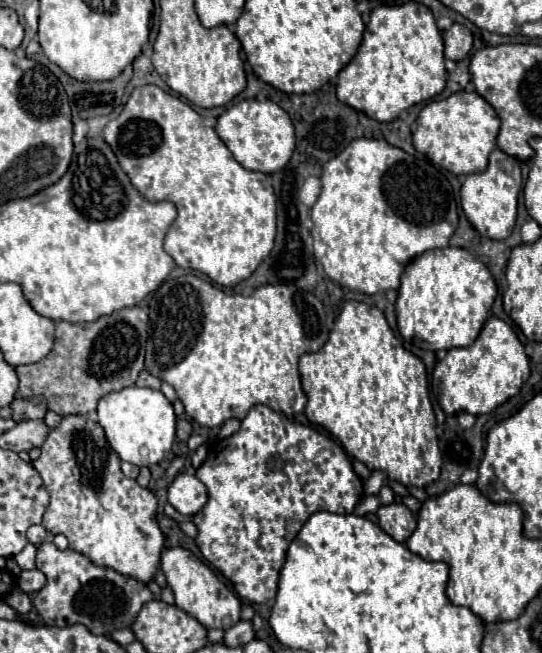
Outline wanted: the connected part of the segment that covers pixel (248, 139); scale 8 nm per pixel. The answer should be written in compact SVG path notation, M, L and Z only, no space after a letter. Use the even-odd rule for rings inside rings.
M244 99L232 105L224 115L218 117L216 135L224 141L224 145L232 151L234 159L246 167L248 171L260 173L278 173L286 167L292 157L296 139L294 139L294 125L284 109L280 109L270 99Z

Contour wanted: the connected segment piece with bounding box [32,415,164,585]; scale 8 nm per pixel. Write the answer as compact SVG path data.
M70 415L62 417L62 423L50 431L42 445L40 457L32 463L40 473L46 491L50 493L50 505L46 507L42 527L52 535L66 535L68 547L86 555L94 565L110 567L120 575L132 577L140 583L150 583L160 569L160 555L164 551L164 535L156 521L158 501L156 497L140 487L134 479L128 479L120 471L120 457L110 449L106 435L98 421L90 415Z

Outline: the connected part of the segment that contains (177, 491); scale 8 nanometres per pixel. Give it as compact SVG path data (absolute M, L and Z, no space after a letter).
M180 473L168 487L168 503L180 515L194 515L206 503L206 487L194 475Z

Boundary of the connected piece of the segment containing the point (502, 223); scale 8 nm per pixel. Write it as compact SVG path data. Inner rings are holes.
M500 149L490 153L490 163L486 171L468 175L460 189L460 205L470 221L470 225L488 239L506 239L512 233L514 221L516 221L516 205L518 205L518 193L522 189L522 175L520 175L520 163L502 153Z

